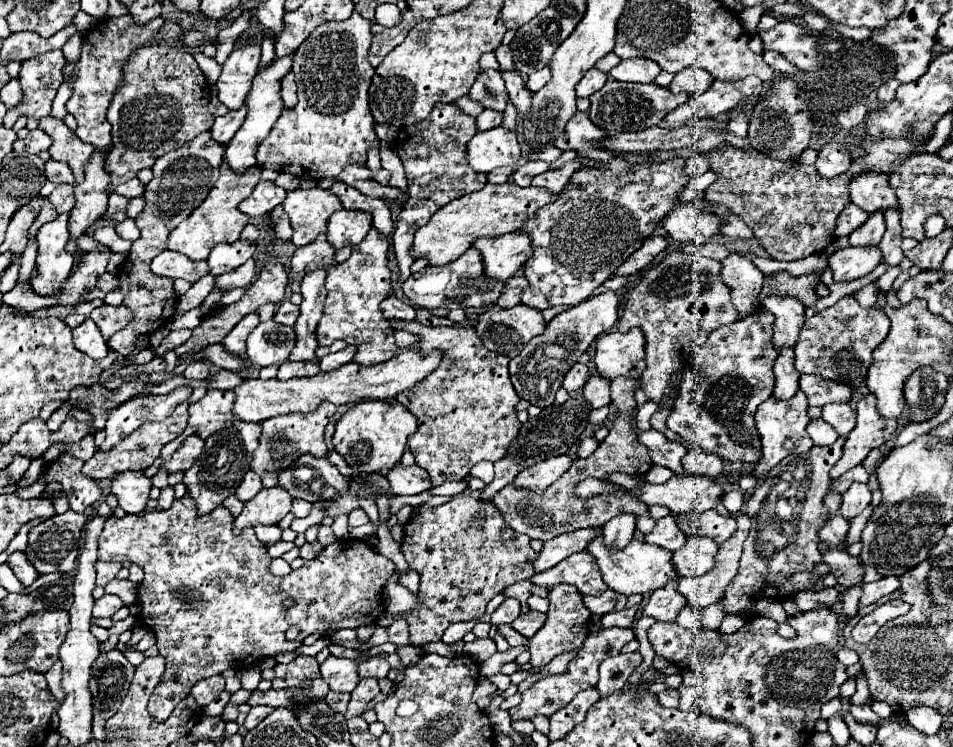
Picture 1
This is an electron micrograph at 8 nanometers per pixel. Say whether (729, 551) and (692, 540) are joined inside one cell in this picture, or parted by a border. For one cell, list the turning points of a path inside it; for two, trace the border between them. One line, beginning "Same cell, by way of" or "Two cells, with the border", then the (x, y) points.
Two cells, with the border (680, 577), (697, 578), (702, 577), (703, 575), (708, 575), (715, 568), (715, 555), (717, 554), (717, 551), (719, 550), (720, 546)

